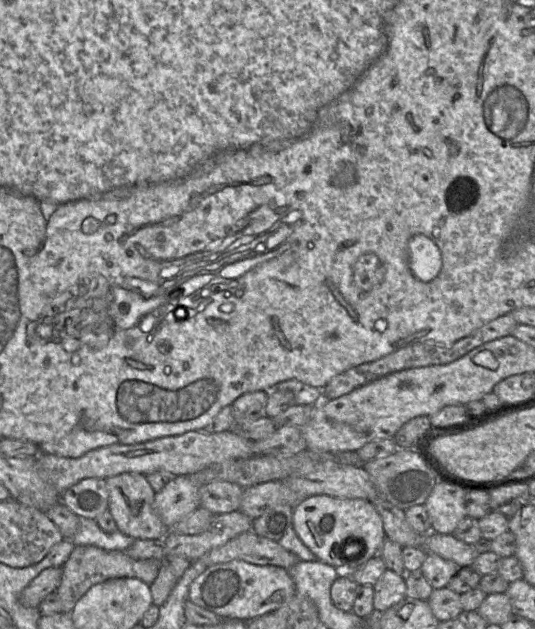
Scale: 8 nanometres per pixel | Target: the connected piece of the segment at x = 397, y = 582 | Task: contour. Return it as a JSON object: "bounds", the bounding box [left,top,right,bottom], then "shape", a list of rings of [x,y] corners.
{"bounds":[373,569,407,613],"shape":[[[389,569],[385,570],[373,588],[373,607],[376,613],[383,613],[407,597],[405,576]]]}

